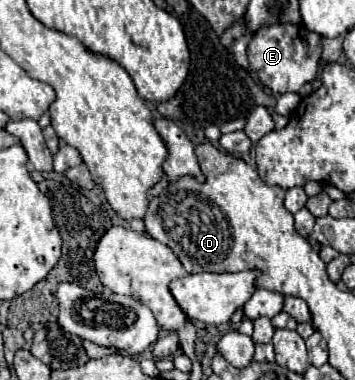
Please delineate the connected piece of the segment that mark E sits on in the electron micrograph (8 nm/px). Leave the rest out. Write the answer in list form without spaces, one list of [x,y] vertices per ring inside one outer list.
[[[278,24],[270,28],[260,28],[254,32],[248,44],[248,62],[252,72],[268,86],[274,94],[298,92],[306,82],[312,82],[318,74],[318,60],[322,54],[320,36],[314,32],[306,32],[306,28],[292,24]]]

